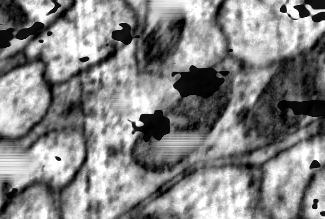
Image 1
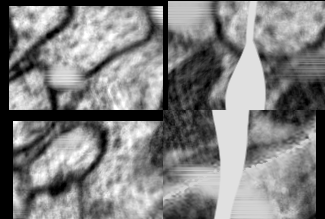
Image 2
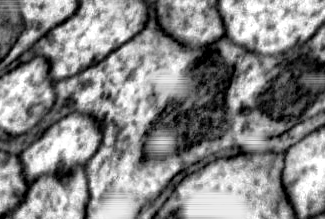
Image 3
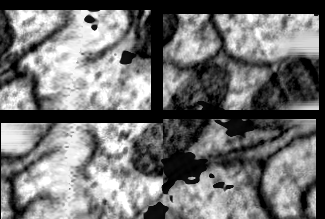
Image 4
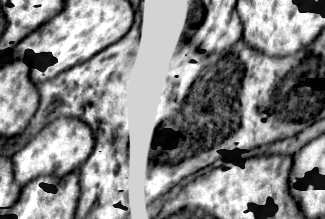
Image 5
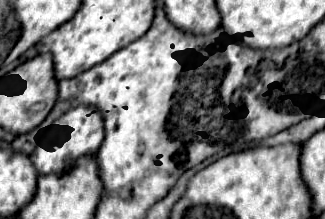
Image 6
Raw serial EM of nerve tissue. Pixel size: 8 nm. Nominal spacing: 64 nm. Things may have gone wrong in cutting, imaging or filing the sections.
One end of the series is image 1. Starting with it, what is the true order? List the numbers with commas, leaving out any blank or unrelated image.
1, 4, 5, 3, 2, 6

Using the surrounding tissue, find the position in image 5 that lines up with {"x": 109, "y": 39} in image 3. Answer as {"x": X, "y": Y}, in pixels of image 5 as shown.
{"x": 97, "y": 40}

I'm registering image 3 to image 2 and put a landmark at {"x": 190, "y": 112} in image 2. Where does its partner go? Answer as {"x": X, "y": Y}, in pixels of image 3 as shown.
{"x": 220, "y": 109}

